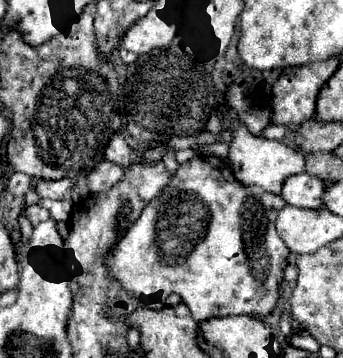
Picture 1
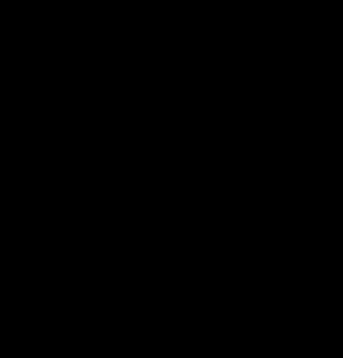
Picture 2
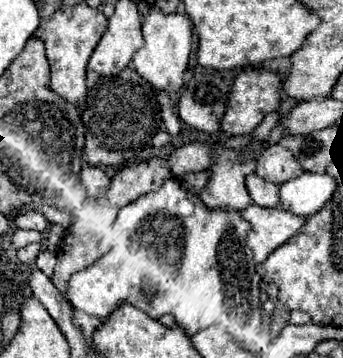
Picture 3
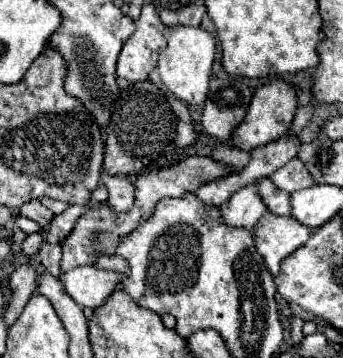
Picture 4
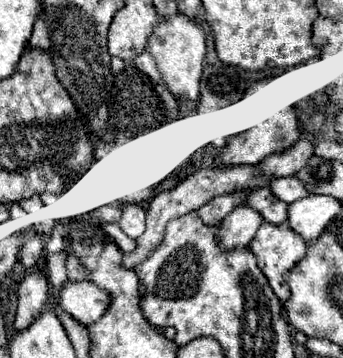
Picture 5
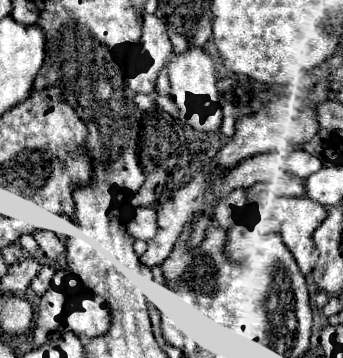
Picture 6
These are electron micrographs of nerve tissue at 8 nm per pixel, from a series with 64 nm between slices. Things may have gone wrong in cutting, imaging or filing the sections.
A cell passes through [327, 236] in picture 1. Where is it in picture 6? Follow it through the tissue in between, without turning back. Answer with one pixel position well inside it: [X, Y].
[297, 217]

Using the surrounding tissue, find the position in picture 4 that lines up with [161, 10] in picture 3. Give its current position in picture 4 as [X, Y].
[188, 16]

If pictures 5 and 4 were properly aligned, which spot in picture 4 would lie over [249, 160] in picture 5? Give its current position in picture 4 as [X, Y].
[244, 147]

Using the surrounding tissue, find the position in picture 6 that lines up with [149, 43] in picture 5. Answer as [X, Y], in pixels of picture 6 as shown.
[168, 73]

